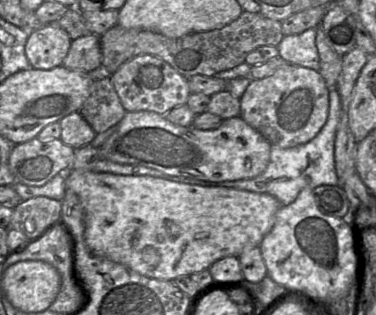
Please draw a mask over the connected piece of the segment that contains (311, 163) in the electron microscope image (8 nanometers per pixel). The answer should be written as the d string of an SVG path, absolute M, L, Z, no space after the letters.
M329 88L328 118L320 132L309 142L292 148L271 146L270 162L266 170L257 177L236 181L211 182L200 179L190 179L183 176L173 176L142 165L115 163L107 159L100 159L94 166L94 172L106 172L118 175L144 175L166 179L177 183L187 183L202 187L227 187L256 193L268 193L286 206L294 202L300 191L309 186L312 189L320 185L338 185L340 179L335 169L334 143L337 125L341 117L341 100L336 88Z

